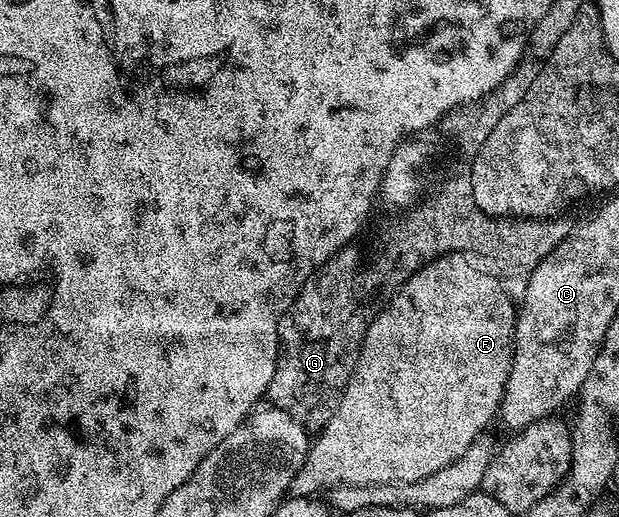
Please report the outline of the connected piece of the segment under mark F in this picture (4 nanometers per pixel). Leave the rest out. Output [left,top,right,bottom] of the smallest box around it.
[289,252,516,497]

